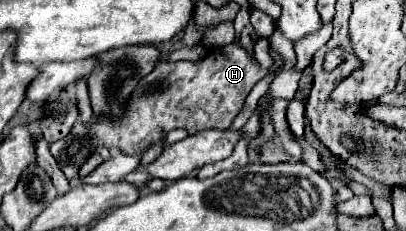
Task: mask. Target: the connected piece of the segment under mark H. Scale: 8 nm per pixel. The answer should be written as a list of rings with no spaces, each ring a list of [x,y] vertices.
[[[237,42],[209,50],[199,62],[159,62],[159,66],[135,88],[123,118],[93,118],[89,128],[77,122],[67,138],[51,144],[51,154],[63,174],[73,180],[77,178],[79,166],[89,158],[91,152],[95,152],[97,146],[139,156],[175,128],[185,128],[189,134],[209,128],[227,130],[243,108],[251,88],[265,74],[265,68],[261,68],[255,56]]]

